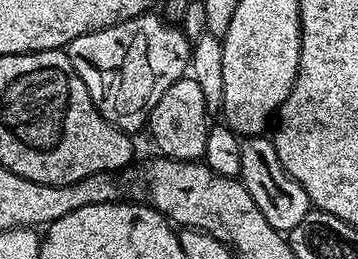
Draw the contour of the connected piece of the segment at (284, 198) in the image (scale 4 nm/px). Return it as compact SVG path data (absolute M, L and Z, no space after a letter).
M268 135L247 136L241 141L241 153L239 154L241 163L240 181L244 184L247 194L263 210L263 218L271 222L271 226L276 232L287 234L311 211L311 205L307 198L307 190L287 170L283 170L283 162L279 162L279 154L275 150L272 139Z

